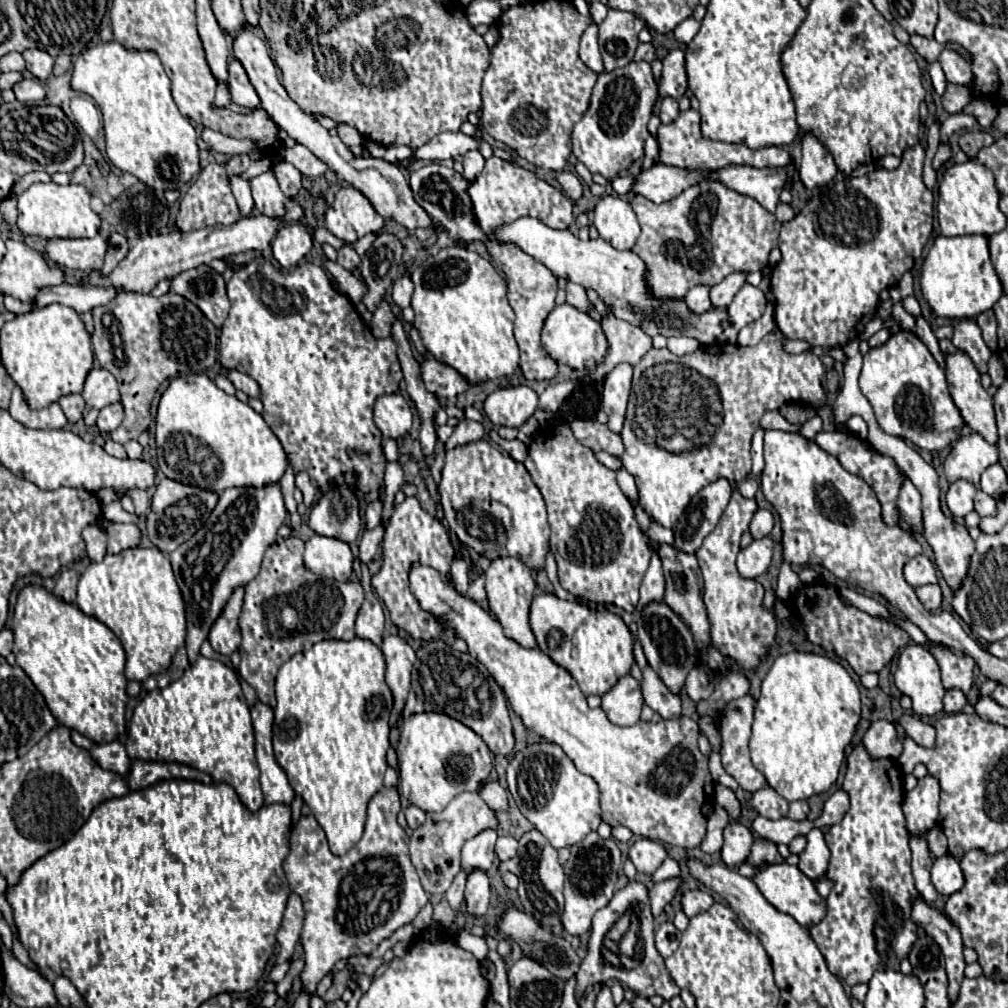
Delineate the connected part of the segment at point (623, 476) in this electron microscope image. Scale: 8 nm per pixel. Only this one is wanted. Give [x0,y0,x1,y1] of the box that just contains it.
[617,469,639,503]

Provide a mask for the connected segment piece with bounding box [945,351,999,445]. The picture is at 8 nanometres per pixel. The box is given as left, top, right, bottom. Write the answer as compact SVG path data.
M957 351L953 355L945 355L947 361L947 383L949 383L949 393L951 399L955 403L955 407L959 409L963 423L969 425L975 433L979 433L985 441L989 443L997 443L999 435L997 435L997 425L995 425L995 413L993 413L993 397L981 387L981 375L975 369L975 365L971 363L971 359L967 359L967 353Z

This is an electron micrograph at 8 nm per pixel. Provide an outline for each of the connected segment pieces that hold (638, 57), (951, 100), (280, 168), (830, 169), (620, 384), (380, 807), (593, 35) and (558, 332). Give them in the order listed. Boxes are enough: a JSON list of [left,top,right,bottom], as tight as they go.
[[633,43,655,63],[943,85,971,113],[273,161,303,199],[799,137,837,189],[603,363,633,433],[283,789,429,995],[579,23,603,73],[541,305,607,371]]

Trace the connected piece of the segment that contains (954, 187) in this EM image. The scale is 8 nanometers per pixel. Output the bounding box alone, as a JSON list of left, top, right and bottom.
[937,159,1007,235]

